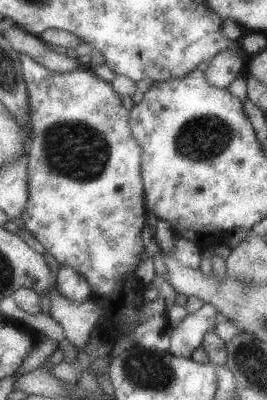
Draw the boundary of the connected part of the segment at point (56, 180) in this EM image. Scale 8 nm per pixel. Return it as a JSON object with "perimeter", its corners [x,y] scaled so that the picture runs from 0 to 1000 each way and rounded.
{"perimeter":[[[71,133],[71,150],[79,155],[79,170],[86,190],[94,193],[94,210],[101,210],[101,235],[109,238],[109,315],[116,315],[116,350],[112,373],[105,380],[109,400],[101,403],[101,448],[109,450],[109,500],[94,510],[94,530],[79,535],[79,550],[94,558],[97,573],[120,583],[146,605],[161,613],[161,620],[176,625],[176,633],[191,640],[206,640],[206,650],[228,660],[228,665],[266,665],[281,680],[296,680],[326,705],[345,725],[345,745],[363,753],[363,760],[378,760],[393,770],[397,788],[375,815],[401,818],[408,828],[438,833],[442,845],[453,840],[483,840],[498,850],[521,853],[536,835],[551,830],[588,830],[610,835],[633,818],[622,785],[581,785],[581,790],[536,790],[528,795],[528,780],[521,773],[536,760],[536,743],[528,735],[491,735],[476,745],[476,725],[539,725],[543,718],[528,715],[532,700],[517,698],[506,685],[513,668],[521,665],[521,640],[528,630],[543,628],[536,613],[536,598],[528,585],[547,560],[547,510],[539,488],[539,455],[528,440],[528,385],[536,385],[536,370],[521,365],[521,355],[506,350],[498,330],[491,328],[487,275],[468,270],[449,235],[438,235],[412,205],[371,195],[337,170],[307,168],[273,180],[206,183],[191,180],[169,165],[146,160],[135,150],[124,150],[116,140],[94,133]]]}

